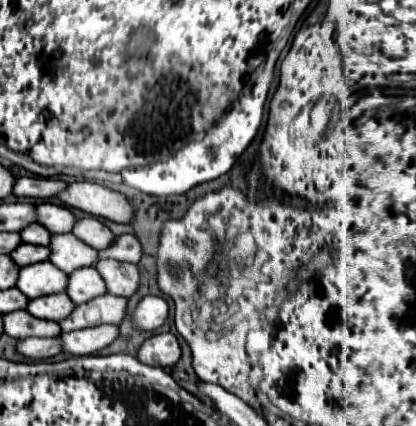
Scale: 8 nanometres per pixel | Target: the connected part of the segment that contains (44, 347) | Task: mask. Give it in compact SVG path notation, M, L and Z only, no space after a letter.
M24 338L18 340L16 352L30 360L46 360L60 354L60 340L58 338Z

